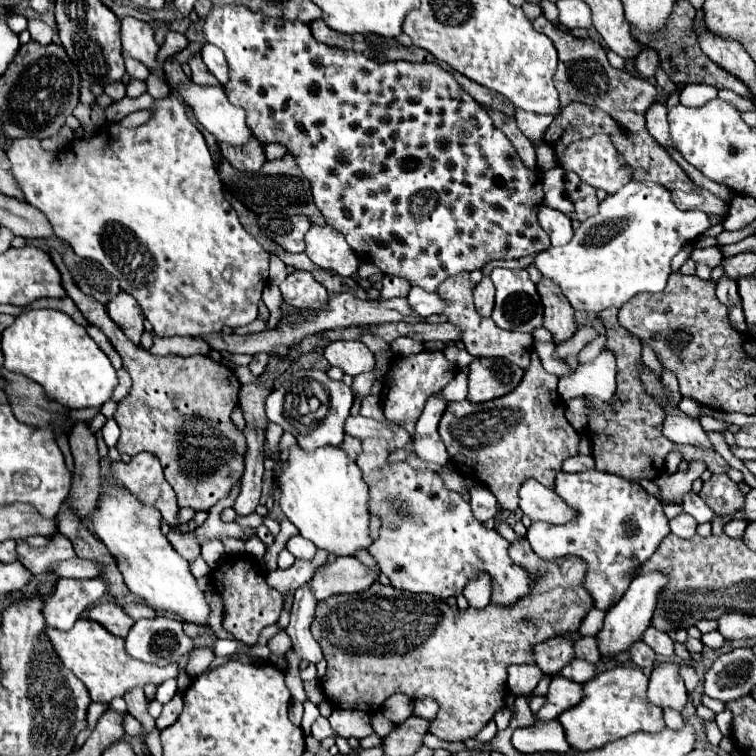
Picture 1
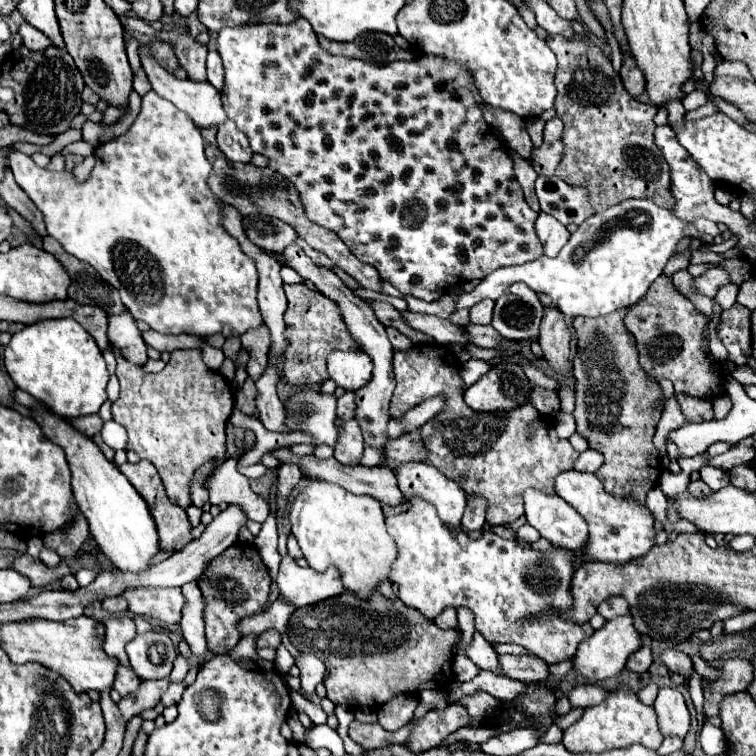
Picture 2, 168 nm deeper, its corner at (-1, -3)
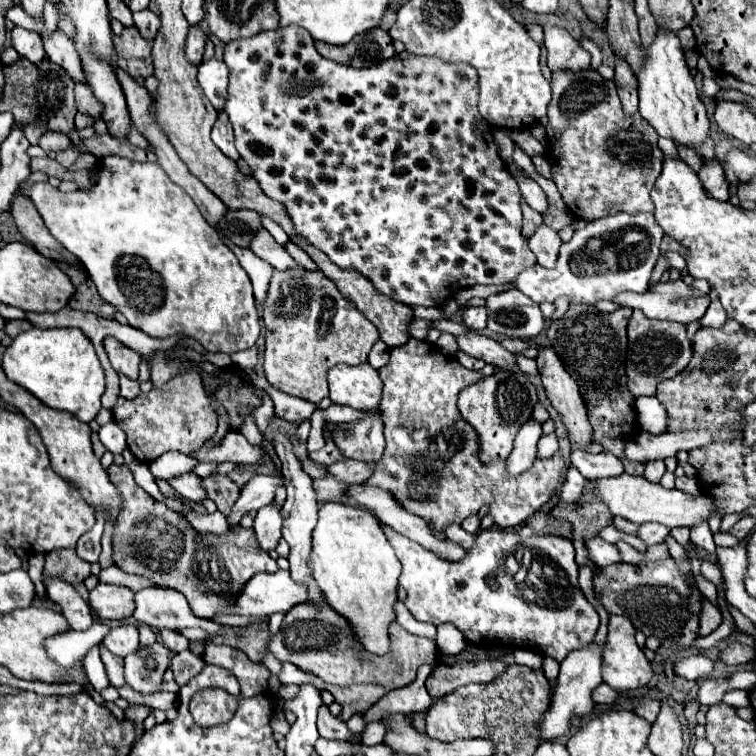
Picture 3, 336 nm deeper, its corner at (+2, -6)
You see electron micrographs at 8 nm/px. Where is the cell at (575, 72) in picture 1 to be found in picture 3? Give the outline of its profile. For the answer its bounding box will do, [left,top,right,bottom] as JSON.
[546,69,664,221]

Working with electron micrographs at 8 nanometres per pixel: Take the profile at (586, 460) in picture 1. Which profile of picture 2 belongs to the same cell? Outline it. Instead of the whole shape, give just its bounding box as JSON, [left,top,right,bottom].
[575,450,603,472]

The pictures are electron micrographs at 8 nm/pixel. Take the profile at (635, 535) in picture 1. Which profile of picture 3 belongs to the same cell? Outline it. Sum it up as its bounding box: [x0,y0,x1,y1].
[604,615,652,691]

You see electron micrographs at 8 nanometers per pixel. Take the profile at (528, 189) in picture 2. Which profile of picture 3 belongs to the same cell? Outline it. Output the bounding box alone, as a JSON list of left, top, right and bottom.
[520,199,542,237]

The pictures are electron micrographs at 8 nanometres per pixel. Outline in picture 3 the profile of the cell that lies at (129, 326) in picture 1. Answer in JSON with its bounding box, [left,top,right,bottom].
[104,337,142,379]

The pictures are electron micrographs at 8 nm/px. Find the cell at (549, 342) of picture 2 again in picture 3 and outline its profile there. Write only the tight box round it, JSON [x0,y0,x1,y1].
[536,347,592,445]

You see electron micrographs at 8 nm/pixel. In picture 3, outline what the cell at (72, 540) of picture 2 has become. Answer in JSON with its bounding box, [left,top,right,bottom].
[44,547,90,585]

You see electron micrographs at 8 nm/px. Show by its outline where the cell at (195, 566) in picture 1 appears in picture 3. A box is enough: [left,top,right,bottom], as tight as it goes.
[228,475,284,525]

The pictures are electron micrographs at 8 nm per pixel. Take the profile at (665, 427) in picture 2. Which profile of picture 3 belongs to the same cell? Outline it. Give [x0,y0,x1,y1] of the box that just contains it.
[644,461,666,483]

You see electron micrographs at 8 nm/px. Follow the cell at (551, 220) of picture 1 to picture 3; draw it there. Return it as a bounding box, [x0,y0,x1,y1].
[528,225,562,269]

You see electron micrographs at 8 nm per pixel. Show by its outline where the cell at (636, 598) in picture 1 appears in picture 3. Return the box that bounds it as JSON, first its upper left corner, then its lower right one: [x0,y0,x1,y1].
[538,643,604,741]

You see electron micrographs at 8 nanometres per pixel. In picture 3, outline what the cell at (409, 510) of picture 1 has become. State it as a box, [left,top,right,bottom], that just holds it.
[382,525,600,663]

